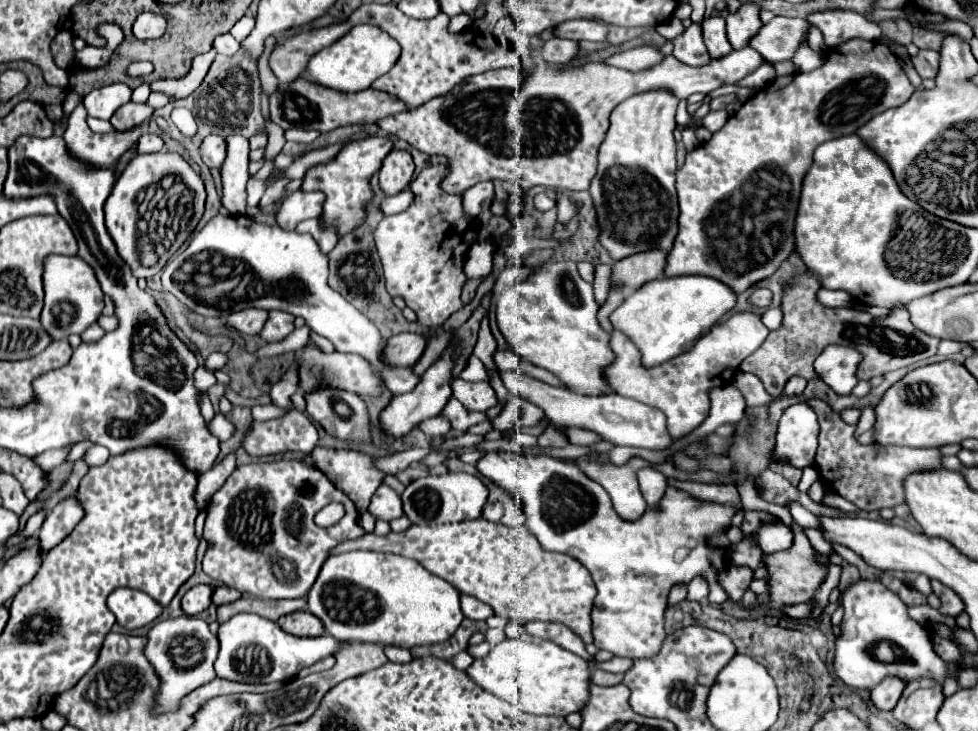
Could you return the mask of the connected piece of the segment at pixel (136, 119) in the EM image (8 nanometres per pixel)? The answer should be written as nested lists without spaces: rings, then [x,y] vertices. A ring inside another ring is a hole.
[[[128,101],[126,105],[122,105],[110,119],[110,123],[118,129],[118,131],[126,131],[134,125],[140,125],[142,121],[150,119],[154,113],[154,109],[148,103],[134,103]]]

